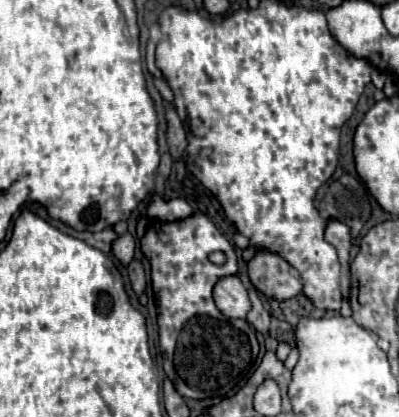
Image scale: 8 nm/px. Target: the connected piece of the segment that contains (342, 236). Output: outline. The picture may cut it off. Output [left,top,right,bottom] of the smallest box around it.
[325,219,351,297]

